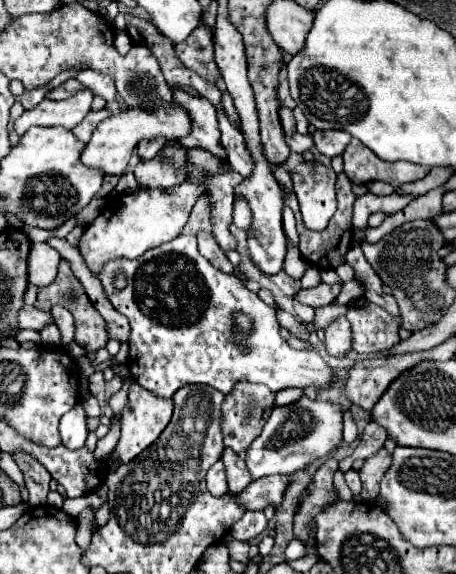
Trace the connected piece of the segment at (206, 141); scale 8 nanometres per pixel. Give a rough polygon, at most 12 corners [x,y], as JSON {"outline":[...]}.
{"outline":[[174,91],[192,113],[188,149],[200,147],[218,159],[228,153],[220,141],[216,107],[208,99]]}

